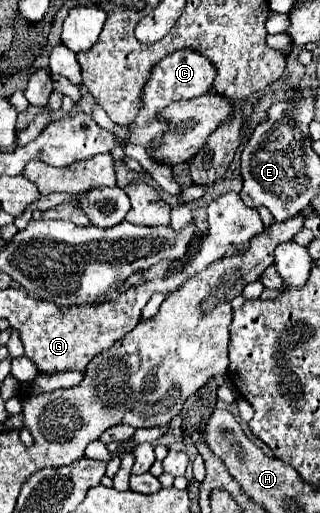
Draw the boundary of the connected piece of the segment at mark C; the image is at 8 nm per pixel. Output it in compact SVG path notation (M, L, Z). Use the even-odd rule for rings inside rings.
M178 50L178 52L162 58L150 72L150 78L146 80L146 84L140 92L140 110L138 110L134 122L128 126L130 134L124 138L124 142L152 146L154 150L158 146L162 146L162 136L168 130L168 124L164 118L160 118L160 112L164 112L166 106L170 106L172 102L178 102L182 98L202 96L206 90L212 88L214 80L216 80L214 64L196 50Z

